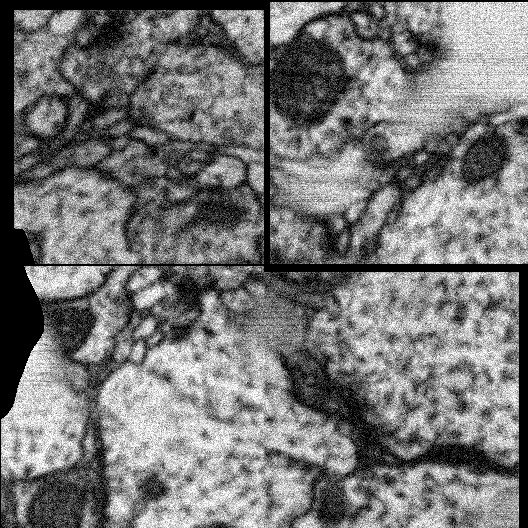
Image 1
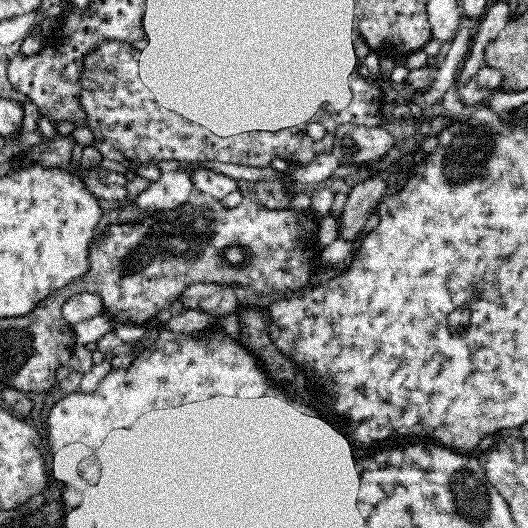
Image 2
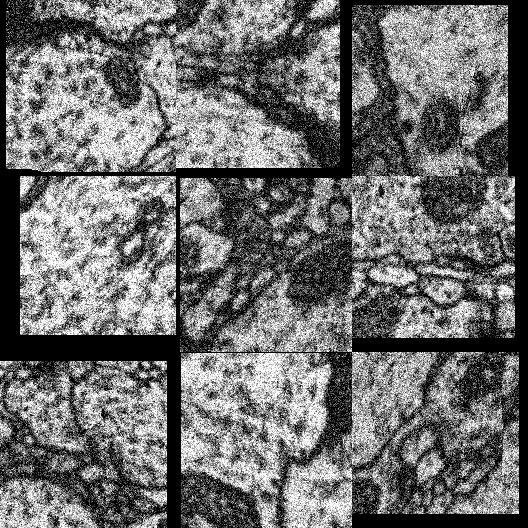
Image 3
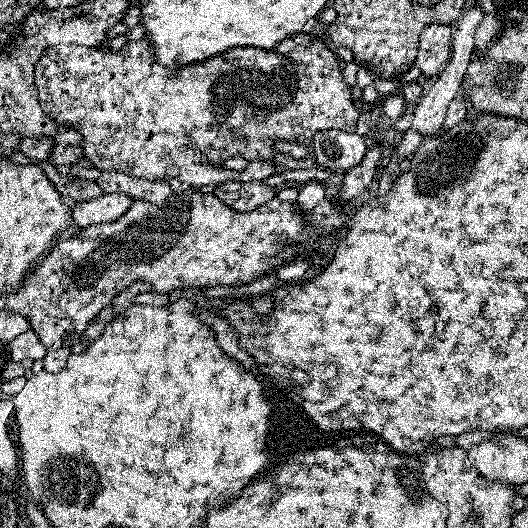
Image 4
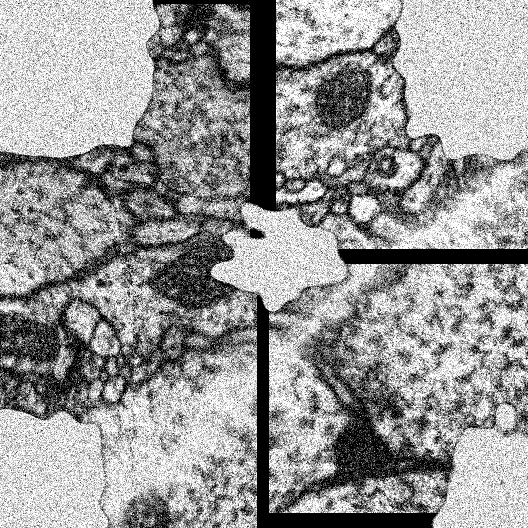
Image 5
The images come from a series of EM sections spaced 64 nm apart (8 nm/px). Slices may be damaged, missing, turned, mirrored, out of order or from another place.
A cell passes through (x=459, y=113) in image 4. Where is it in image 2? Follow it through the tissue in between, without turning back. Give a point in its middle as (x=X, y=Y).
(x=490, y=78)

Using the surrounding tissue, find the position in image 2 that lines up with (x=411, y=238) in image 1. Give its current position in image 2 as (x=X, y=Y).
(x=393, y=243)

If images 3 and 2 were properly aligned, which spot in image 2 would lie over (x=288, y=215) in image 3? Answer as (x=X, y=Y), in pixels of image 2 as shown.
(x=433, y=96)

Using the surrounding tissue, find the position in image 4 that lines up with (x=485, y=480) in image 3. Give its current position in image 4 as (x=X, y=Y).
(x=96, y=344)

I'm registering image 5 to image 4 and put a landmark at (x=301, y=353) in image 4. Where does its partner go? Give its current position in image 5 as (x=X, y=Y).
(x=378, y=365)

